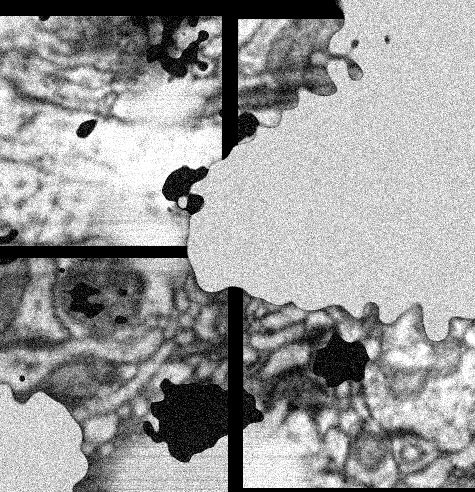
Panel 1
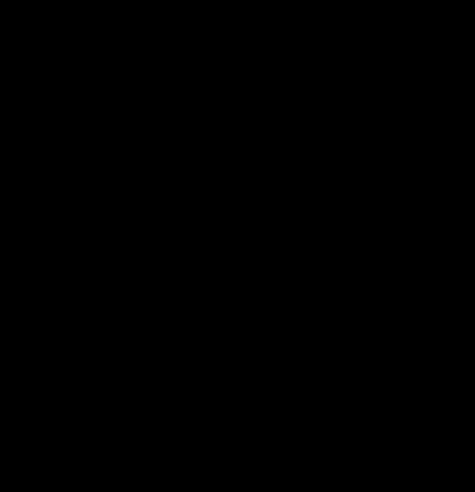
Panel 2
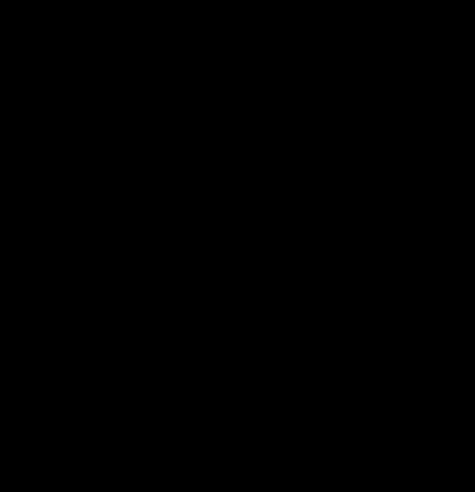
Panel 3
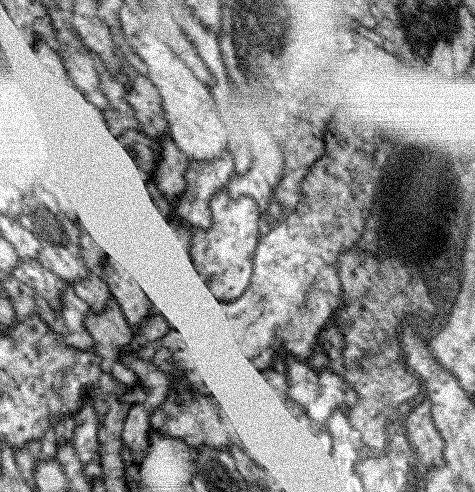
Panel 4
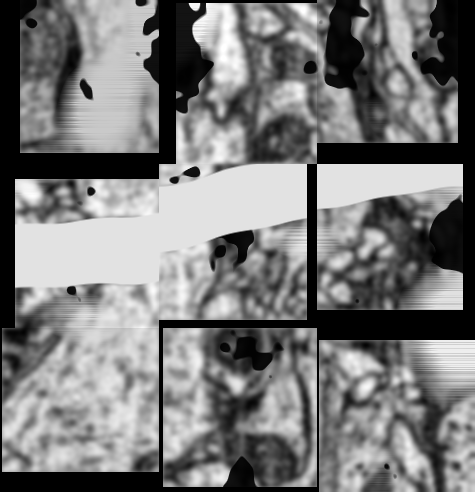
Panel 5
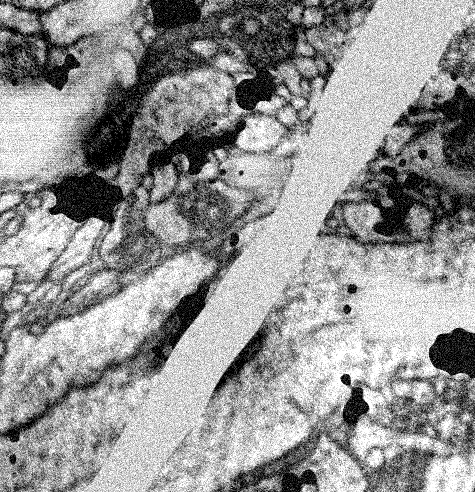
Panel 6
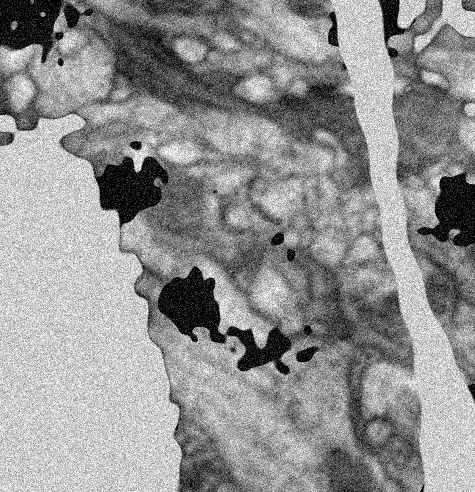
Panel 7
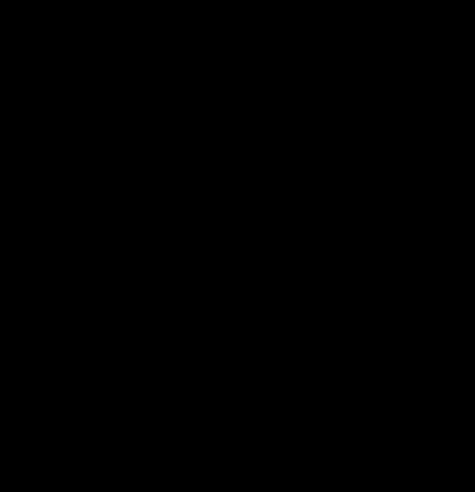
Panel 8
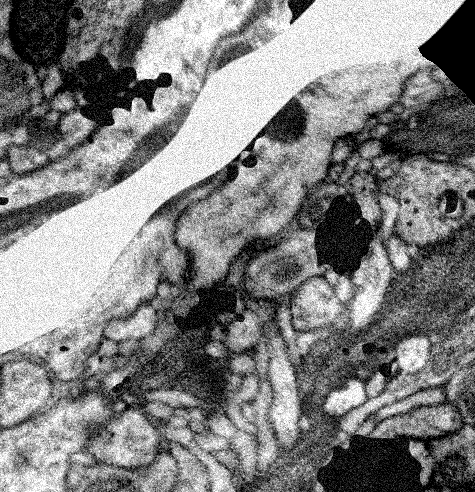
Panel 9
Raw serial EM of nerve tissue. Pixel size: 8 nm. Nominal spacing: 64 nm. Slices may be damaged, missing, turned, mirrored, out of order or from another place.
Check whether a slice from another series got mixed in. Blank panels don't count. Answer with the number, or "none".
4

